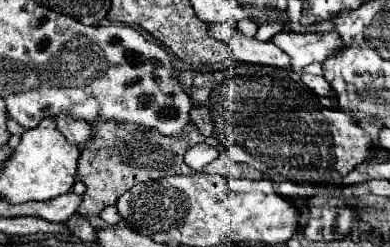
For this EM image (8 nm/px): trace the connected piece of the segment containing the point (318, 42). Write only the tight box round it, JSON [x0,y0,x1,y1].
[272,31,342,73]

